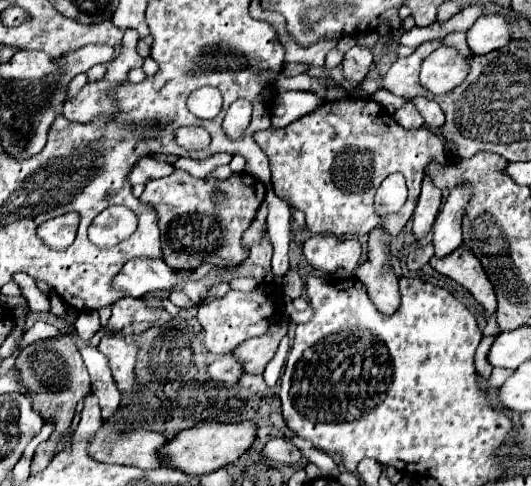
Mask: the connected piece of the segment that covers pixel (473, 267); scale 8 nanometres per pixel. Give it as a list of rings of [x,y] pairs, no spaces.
[[[460,246],[458,250],[454,250],[444,260],[432,258],[430,266],[436,272],[440,272],[440,274],[452,278],[452,280],[456,280],[466,290],[470,290],[470,294],[476,298],[476,302],[488,314],[496,312],[496,294],[494,294],[494,288],[492,288],[490,280],[486,278],[482,264],[478,262],[478,258],[466,246]]]

